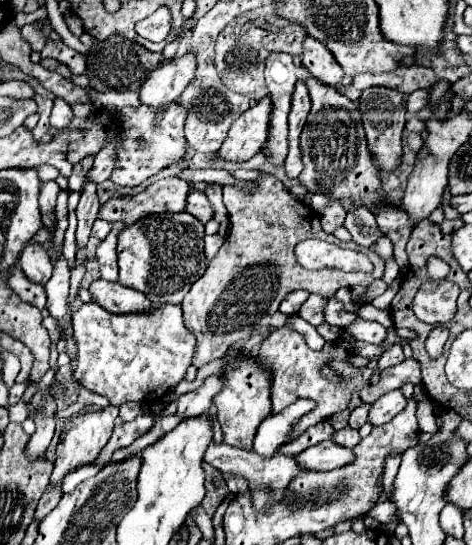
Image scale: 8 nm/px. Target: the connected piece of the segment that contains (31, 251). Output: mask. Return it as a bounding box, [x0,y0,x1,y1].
[18,242,52,284]

